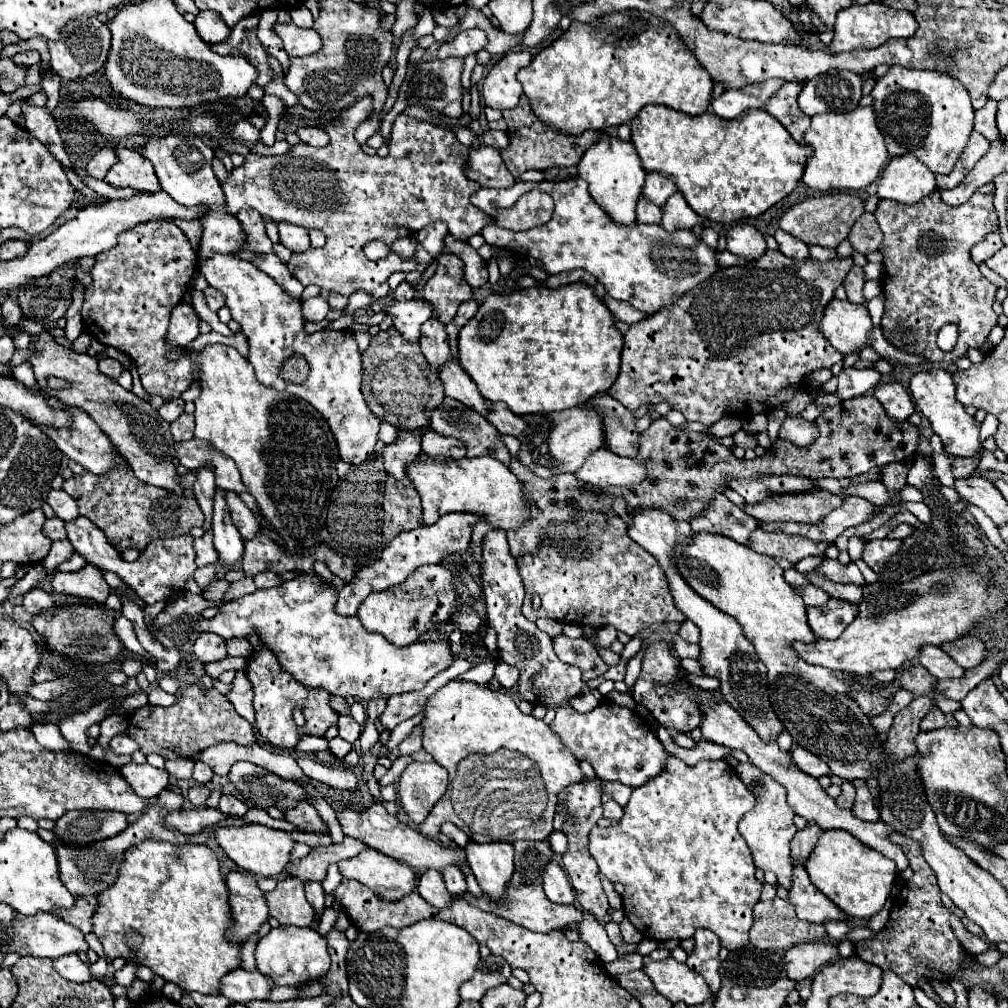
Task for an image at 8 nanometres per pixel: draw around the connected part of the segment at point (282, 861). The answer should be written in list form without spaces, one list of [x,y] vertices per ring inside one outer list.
[[[265,825],[225,827],[225,829],[217,829],[215,837],[217,837],[219,847],[229,855],[229,859],[233,859],[243,871],[253,873],[253,875],[261,875],[261,877],[279,875],[285,869],[285,865],[289,863],[289,855],[295,847],[291,833],[271,829],[271,827],[265,827]]]

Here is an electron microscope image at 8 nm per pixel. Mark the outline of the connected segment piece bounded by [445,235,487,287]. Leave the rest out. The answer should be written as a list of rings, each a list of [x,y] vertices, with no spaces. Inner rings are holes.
[[[451,235],[445,237],[445,249],[453,255],[457,255],[463,261],[463,271],[465,271],[465,281],[471,287],[481,287],[487,283],[487,261],[483,261],[473,247],[469,247],[463,241],[453,239]]]

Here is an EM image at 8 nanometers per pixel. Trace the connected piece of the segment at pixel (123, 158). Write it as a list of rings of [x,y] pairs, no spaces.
[[[115,149],[115,151],[119,155],[119,161],[113,165],[113,169],[105,177],[105,181],[111,187],[117,187],[117,189],[131,187],[143,193],[161,191],[153,165],[145,157],[141,157],[135,149]]]

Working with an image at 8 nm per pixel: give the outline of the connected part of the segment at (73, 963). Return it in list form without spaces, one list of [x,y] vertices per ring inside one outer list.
[[[65,955],[65,957],[55,959],[53,969],[61,977],[65,977],[67,981],[73,981],[73,983],[85,983],[85,981],[95,979],[89,971],[89,965],[85,965],[77,955]]]

